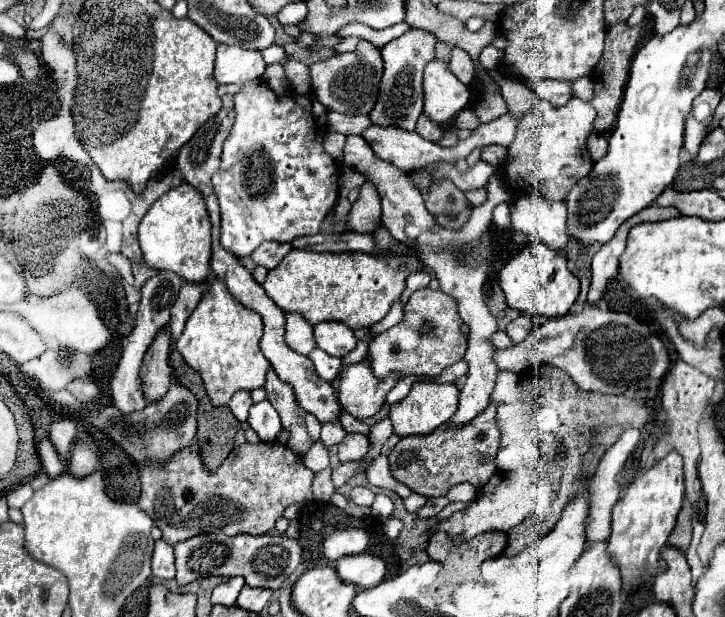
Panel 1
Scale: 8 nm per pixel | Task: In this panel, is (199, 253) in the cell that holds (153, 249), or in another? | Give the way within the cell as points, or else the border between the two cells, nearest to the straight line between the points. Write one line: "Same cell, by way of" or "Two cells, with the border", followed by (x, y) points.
Same cell, by way of (176, 256)

